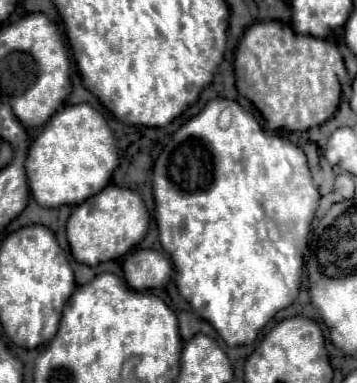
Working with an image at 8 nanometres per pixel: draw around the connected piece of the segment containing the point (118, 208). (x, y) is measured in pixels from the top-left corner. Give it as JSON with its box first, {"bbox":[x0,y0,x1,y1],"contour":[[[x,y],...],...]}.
{"bbox":[66,183,150,267],"contour":[[[110,183],[108,187],[104,187],[104,191],[74,207],[66,223],[66,237],[74,259],[78,263],[96,267],[98,263],[122,257],[136,243],[140,243],[148,231],[148,223],[150,217],[142,197],[132,189],[124,189]]]}

